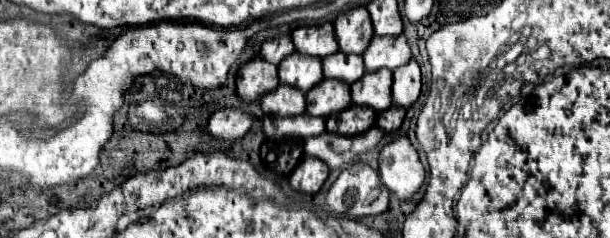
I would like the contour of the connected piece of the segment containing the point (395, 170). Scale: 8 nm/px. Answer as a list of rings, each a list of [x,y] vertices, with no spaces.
[[[400,136],[380,150],[378,172],[382,182],[400,200],[408,200],[424,184],[424,166],[408,136]]]

